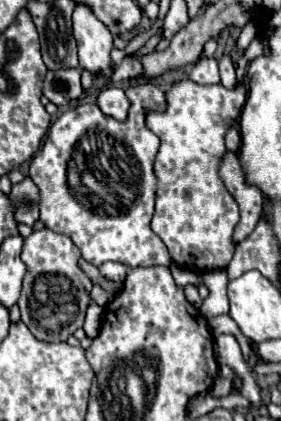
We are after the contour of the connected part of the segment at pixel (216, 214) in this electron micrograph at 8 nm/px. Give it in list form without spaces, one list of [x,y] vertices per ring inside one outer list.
[[[258,35],[250,43],[244,56],[238,61],[236,76],[240,81],[236,89],[224,89],[222,85],[202,87],[188,81],[180,81],[172,85],[166,93],[168,109],[164,113],[148,113],[146,125],[160,137],[160,151],[154,161],[154,173],[158,179],[156,191],[156,213],[152,217],[152,231],[164,241],[170,257],[182,269],[204,273],[214,269],[226,269],[228,261],[232,261],[232,253],[236,251],[236,243],[232,241],[234,227],[238,225],[238,205],[234,197],[228,193],[224,183],[218,177],[218,167],[222,155],[226,153],[224,135],[230,125],[234,125],[242,113],[242,105],[246,102],[246,87],[243,83],[248,63],[263,54],[262,38]]]

